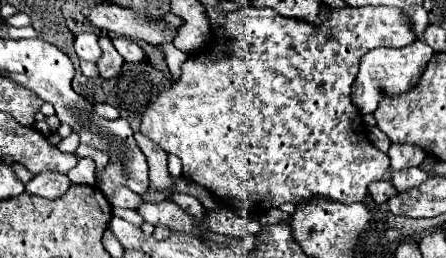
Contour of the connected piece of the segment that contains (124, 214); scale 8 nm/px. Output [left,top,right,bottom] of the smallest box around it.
[113,208,144,227]

